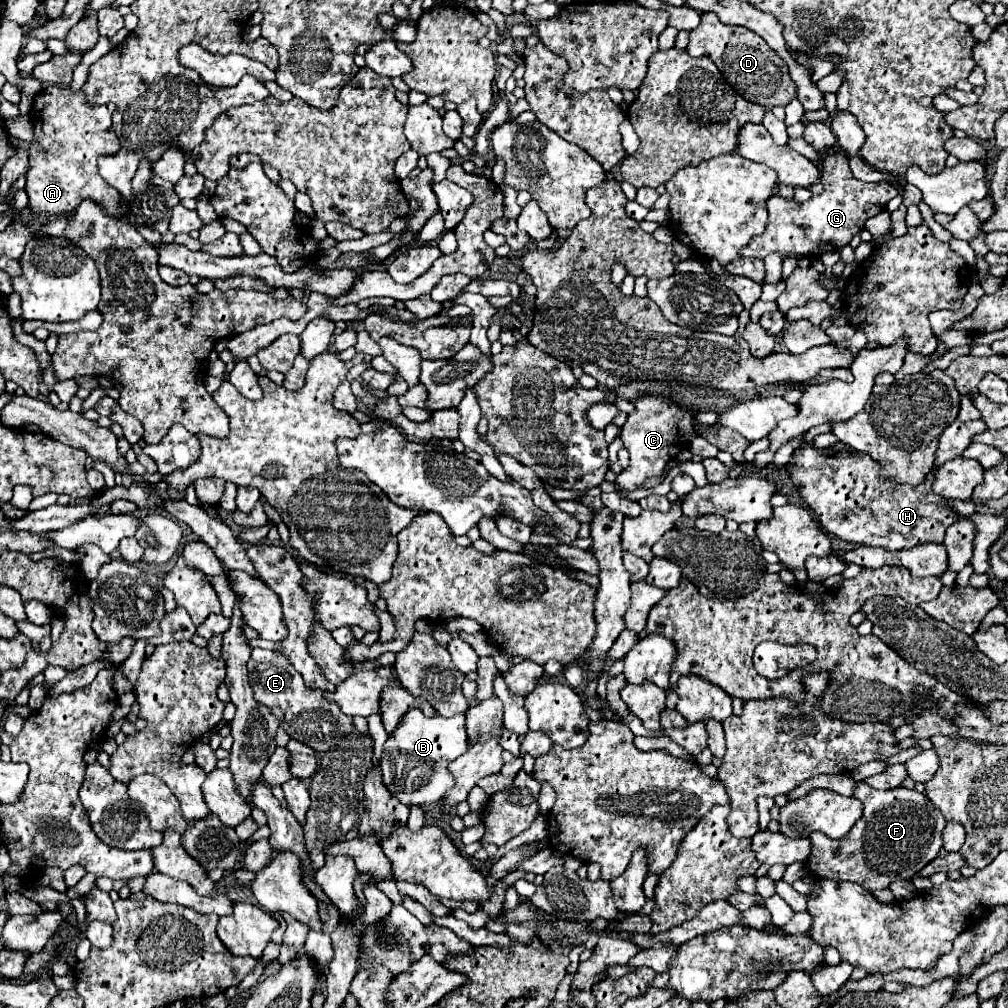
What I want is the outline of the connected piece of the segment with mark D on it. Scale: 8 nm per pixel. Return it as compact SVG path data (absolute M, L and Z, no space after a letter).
M715 13L701 15L701 25L689 33L687 53L691 57L711 57L727 83L751 103L771 109L775 105L787 105L795 97L795 83L789 77L787 63L783 63L783 59L779 59L779 55L767 47L757 33L745 27L725 25Z

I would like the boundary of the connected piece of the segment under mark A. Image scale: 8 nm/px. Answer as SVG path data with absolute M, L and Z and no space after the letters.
M45 87L35 97L33 131L37 143L29 147L25 191L29 195L29 207L37 213L37 217L47 219L49 215L71 215L73 209L79 207L81 199L87 197L103 203L103 209L109 215L121 213L119 193L109 187L97 171L97 157L111 155L119 149L119 139L111 123L113 111L113 103L89 105L81 91L73 93L71 89L61 87Z

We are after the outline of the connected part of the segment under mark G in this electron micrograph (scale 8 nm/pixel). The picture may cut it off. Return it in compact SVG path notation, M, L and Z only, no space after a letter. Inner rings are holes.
M835 153L835 155L825 155L823 157L823 167L821 167L821 179L823 183L823 193L813 195L805 203L795 203L787 201L779 195L773 195L767 199L767 211L769 211L769 223L763 235L751 239L751 243L743 249L743 257L759 257L763 259L765 255L777 251L781 255L811 255L819 257L825 251L839 251L843 245L847 245L853 235L861 233L865 227L865 221L879 211L885 209L887 201L897 195L897 189L887 183L865 183L853 177L849 169L849 159L845 153ZM801 225L807 229L807 233L801 229Z

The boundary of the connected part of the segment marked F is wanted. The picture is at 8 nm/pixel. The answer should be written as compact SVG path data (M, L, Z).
M861 781L853 797L861 797L859 801L865 805L865 809L863 817L853 825L853 829L845 837L809 837L811 855L807 859L807 869L815 873L819 879L855 881L867 887L867 891L875 891L889 887L893 881L911 879L939 855L939 849L943 845L945 817L925 795L905 787L879 791Z

